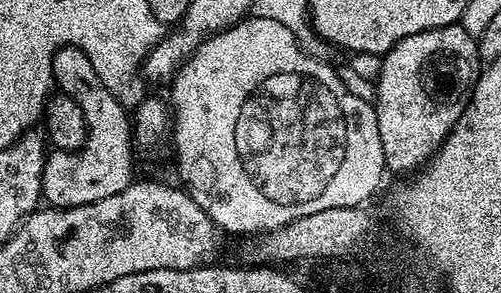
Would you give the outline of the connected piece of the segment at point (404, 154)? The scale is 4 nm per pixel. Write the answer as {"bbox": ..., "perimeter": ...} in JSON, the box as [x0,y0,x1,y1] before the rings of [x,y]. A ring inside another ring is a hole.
{"bbox":[373,24,481,175],"perimeter":[[[461,24],[442,26],[417,32],[417,36],[405,36],[405,40],[401,40],[388,54],[382,55],[382,59],[381,76],[375,83],[376,94],[373,101],[377,132],[381,132],[386,169],[390,173],[392,170],[395,174],[410,175],[430,162],[457,120],[461,120],[467,101],[471,98],[471,90],[481,73],[479,43],[476,35],[470,34]]]}

